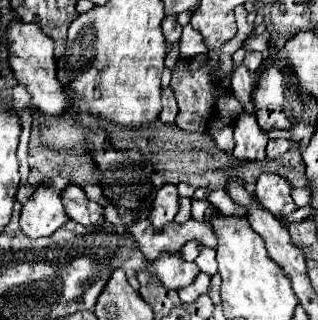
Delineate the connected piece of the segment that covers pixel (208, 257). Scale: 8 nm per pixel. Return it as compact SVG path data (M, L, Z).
M199 242L200 254L195 259L200 271L207 273L210 277L218 272L216 253L213 248L208 248Z

